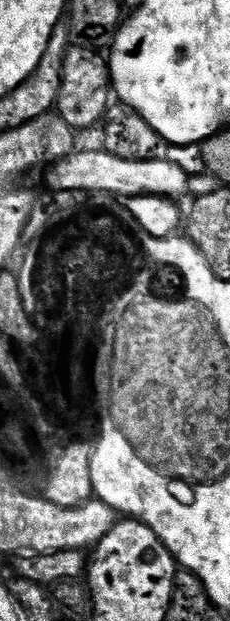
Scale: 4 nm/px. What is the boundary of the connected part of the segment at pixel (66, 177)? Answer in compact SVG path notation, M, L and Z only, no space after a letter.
M97 148L97 150L81 150L69 154L66 158L54 161L52 165L48 167L49 170L49 182L57 190L74 190L77 194L83 194L82 196L116 196L121 200L128 200L134 198L136 194L159 194L162 198L172 198L174 200L180 199L180 194L184 192L189 186L189 178L185 175L185 170L181 166L176 166L173 160L166 160L163 162L140 162L139 160L119 160L119 156L111 156L104 148Z

